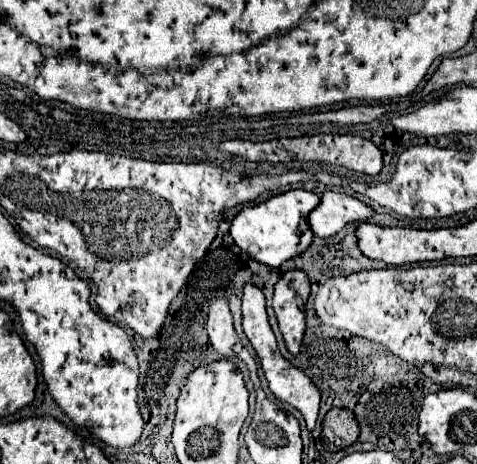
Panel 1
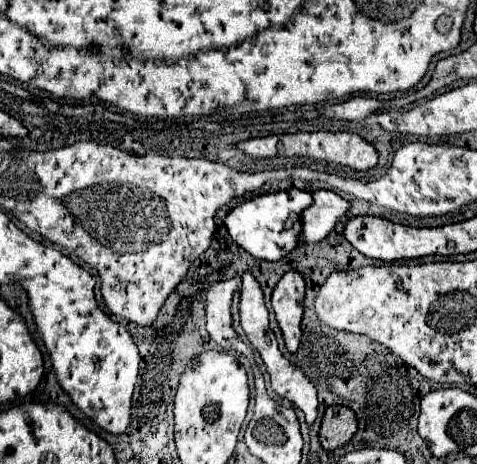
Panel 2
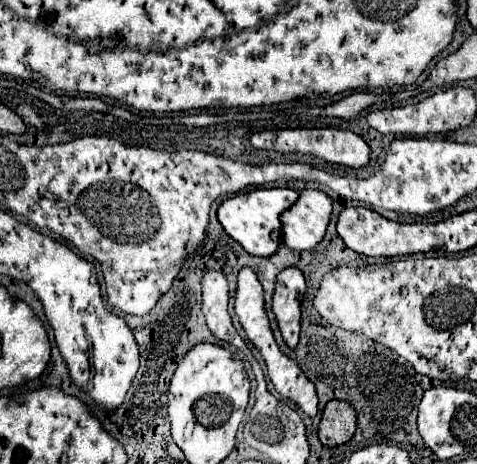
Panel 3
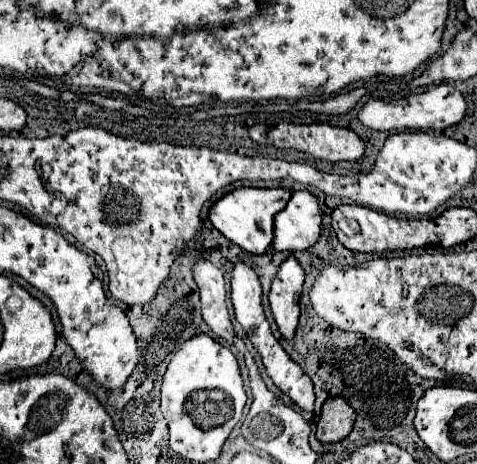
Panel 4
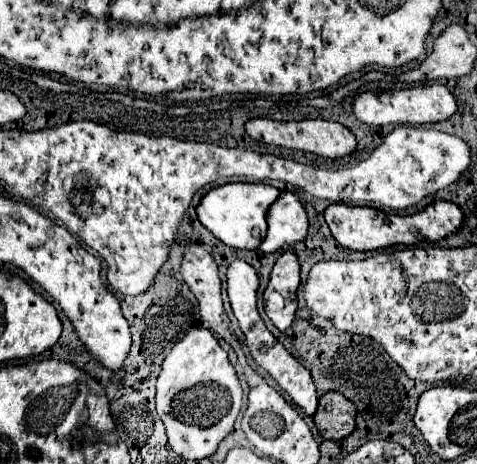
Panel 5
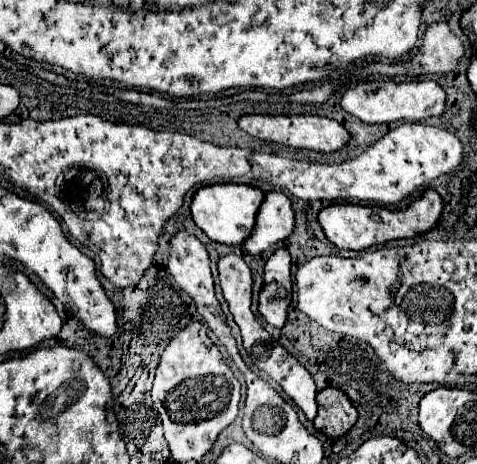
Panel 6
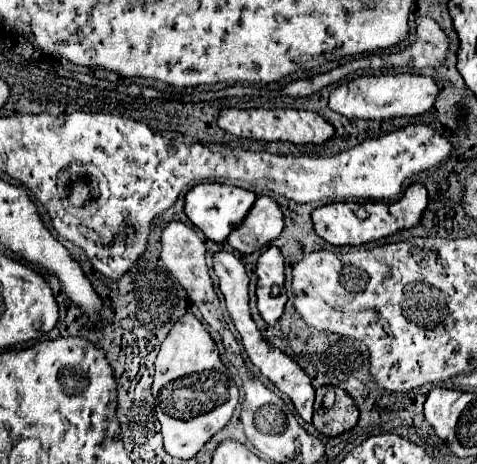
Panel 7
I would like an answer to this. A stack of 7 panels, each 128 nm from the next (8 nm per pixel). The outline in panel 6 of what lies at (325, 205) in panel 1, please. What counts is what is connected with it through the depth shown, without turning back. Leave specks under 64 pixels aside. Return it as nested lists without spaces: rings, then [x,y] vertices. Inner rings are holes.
[[[268,192],[264,196],[262,206],[256,214],[254,232],[250,232],[248,240],[242,248],[250,254],[262,254],[272,244],[282,242],[294,230],[294,210],[282,192]]]

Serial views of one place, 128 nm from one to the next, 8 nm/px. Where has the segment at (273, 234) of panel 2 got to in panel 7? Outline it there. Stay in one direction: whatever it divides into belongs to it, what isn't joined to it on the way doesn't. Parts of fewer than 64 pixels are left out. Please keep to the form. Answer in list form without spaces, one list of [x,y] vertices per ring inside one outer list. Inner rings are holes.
[[[198,184],[188,190],[184,200],[184,212],[190,218],[190,222],[208,238],[214,242],[224,242],[228,234],[238,228],[238,224],[246,218],[252,204],[256,200],[254,192],[248,192],[244,188],[226,186],[226,184]]]

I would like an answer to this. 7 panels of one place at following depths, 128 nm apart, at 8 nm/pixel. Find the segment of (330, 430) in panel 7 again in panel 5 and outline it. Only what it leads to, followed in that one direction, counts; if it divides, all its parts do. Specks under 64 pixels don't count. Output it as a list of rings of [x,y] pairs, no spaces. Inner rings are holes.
[[[326,392],[320,398],[314,422],[324,440],[342,440],[354,430],[356,408],[340,392]]]

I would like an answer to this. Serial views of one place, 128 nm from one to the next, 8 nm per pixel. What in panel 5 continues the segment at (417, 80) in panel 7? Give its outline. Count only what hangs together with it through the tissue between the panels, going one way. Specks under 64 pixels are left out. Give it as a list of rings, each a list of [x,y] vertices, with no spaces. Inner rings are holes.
[[[442,84],[430,86],[414,86],[406,90],[390,90],[390,92],[362,92],[352,102],[354,116],[370,126],[386,126],[386,124],[430,124],[448,120],[456,112],[456,98]]]

